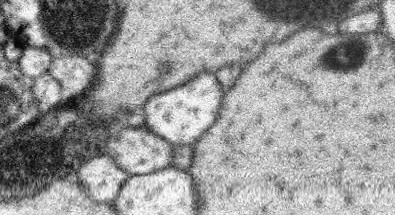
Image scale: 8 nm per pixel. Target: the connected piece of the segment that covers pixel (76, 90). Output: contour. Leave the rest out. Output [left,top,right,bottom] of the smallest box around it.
[48,56,97,100]

